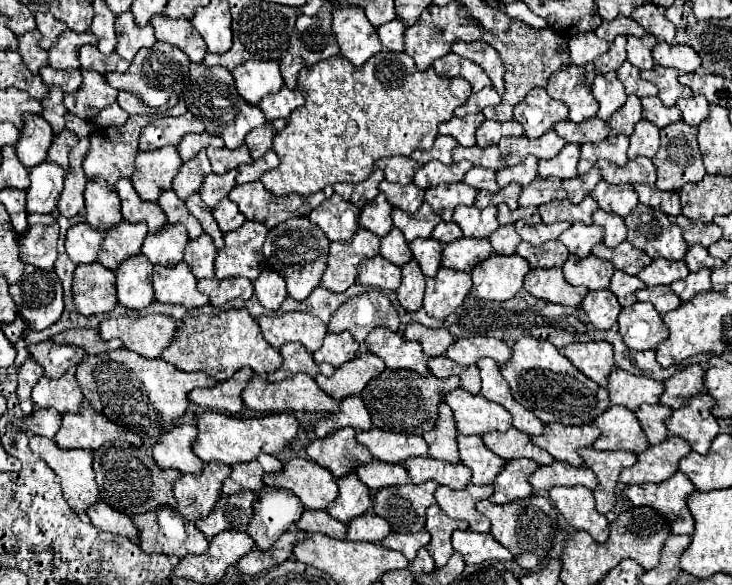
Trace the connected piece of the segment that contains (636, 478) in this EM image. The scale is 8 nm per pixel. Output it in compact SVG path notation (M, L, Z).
M669 437L659 445L649 447L645 453L637 455L637 463L621 471L621 483L641 485L641 483L663 483L677 473L679 459L691 453L691 447L681 437Z

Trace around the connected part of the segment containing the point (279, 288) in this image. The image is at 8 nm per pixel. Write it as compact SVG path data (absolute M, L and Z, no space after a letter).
M263 271L259 275L259 279L253 283L253 287L255 287L257 301L267 311L279 311L281 303L287 299L287 291L285 291L283 277L277 275L275 271Z

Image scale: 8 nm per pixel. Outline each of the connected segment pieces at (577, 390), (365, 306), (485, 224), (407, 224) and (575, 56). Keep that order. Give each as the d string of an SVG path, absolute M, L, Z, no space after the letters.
M531 337L519 339L513 347L513 359L501 365L501 375L509 383L513 397L531 409L545 425L593 425L595 419L611 407L607 389L579 373L579 369L547 341Z
M369 291L349 299L335 311L329 323L331 333L349 331L357 343L363 343L375 327L399 331L397 309L381 291Z
M489 205L485 209L477 207L457 207L453 213L453 221L461 227L465 237L483 239L497 231L497 207Z
M423 203L421 209L413 215L405 213L403 209L393 209L393 225L403 231L407 243L411 243L413 239L431 237L433 229L437 227L439 221L441 221L439 215L435 215L431 211L431 207L427 207L427 203Z
M583 33L569 39L569 51L571 51L571 63L583 67L587 63L593 63L599 55L607 53L609 43L597 39L593 33Z

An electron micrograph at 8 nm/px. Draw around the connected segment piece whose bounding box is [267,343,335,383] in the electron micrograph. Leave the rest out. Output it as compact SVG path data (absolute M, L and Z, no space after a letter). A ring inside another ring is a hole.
M287 343L279 351L283 355L283 365L275 373L267 375L267 379L271 383L279 383L283 379L291 379L297 373L307 373L311 377L315 377L315 375L331 377L335 373L333 365L319 365L319 363L315 363L311 353L301 343Z

